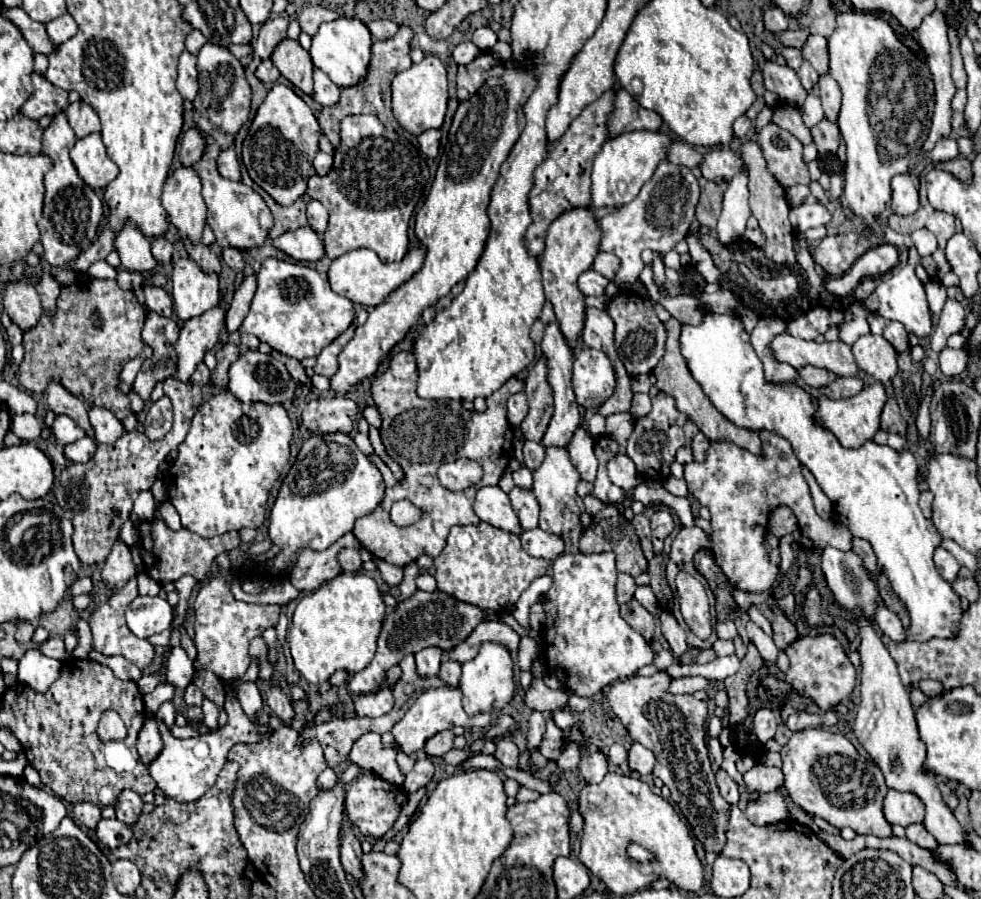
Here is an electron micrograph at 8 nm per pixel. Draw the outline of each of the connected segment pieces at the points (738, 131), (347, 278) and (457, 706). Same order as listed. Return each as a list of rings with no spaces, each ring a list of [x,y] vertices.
[[[741,115],[737,121],[735,121],[735,125],[733,125],[733,131],[735,131],[735,137],[745,137],[747,133],[749,133],[749,129],[751,129],[751,119],[747,117],[747,115]]]
[[[417,245],[413,247],[401,261],[397,263],[383,263],[373,251],[369,249],[355,249],[355,251],[349,251],[337,259],[333,259],[331,267],[329,267],[329,283],[331,283],[331,289],[347,299],[351,299],[353,303],[359,303],[359,305],[379,305],[387,299],[387,295],[391,291],[395,291],[401,283],[405,283],[407,279],[413,277],[415,271],[421,269],[423,265],[423,259],[425,259],[425,247],[423,245]]]
[[[437,687],[437,689],[429,689],[423,691],[413,707],[407,711],[407,715],[391,729],[391,733],[395,735],[395,741],[401,745],[401,749],[411,755],[423,749],[425,741],[431,739],[433,735],[437,735],[439,731],[445,729],[453,729],[453,727],[473,727],[473,729],[485,729],[491,725],[491,715],[489,713],[477,713],[473,717],[469,717],[461,705],[461,689],[459,687]]]

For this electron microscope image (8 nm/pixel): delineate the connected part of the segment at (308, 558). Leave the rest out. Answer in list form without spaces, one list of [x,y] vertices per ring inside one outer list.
[[[347,533],[325,551],[301,551],[297,563],[289,571],[289,581],[293,583],[293,587],[301,591],[307,589],[309,593],[321,587],[323,583],[335,579],[337,575],[341,575],[343,569],[337,561],[337,553],[345,547],[361,549],[361,543],[357,543],[353,533]]]

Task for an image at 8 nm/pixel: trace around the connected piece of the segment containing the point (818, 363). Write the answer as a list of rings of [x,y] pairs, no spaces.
[[[781,333],[773,339],[771,351],[779,363],[789,363],[795,369],[813,365],[813,367],[823,367],[827,371],[833,371],[839,377],[857,375],[857,365],[849,345],[839,341],[815,343],[815,341],[805,341]]]

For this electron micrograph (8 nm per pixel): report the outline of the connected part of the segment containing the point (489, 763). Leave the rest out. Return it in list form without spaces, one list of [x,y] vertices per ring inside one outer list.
[[[473,755],[463,767],[473,767],[473,769],[491,769],[491,771],[495,771],[495,769],[505,769],[495,757],[491,757],[491,755]]]

